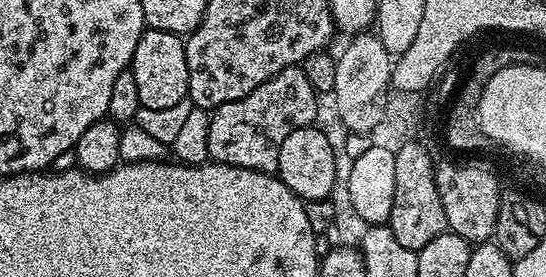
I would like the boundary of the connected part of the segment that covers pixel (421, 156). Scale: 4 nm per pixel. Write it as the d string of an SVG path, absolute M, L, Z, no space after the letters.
M411 140L395 150L397 159L395 161L394 206L390 211L390 216L386 223L394 232L394 237L396 237L405 248L410 248L415 251L420 251L422 248L425 248L430 240L434 240L436 236L448 230L446 212L442 212L442 200L438 200L434 157L432 158L431 152L418 141L419 140Z

